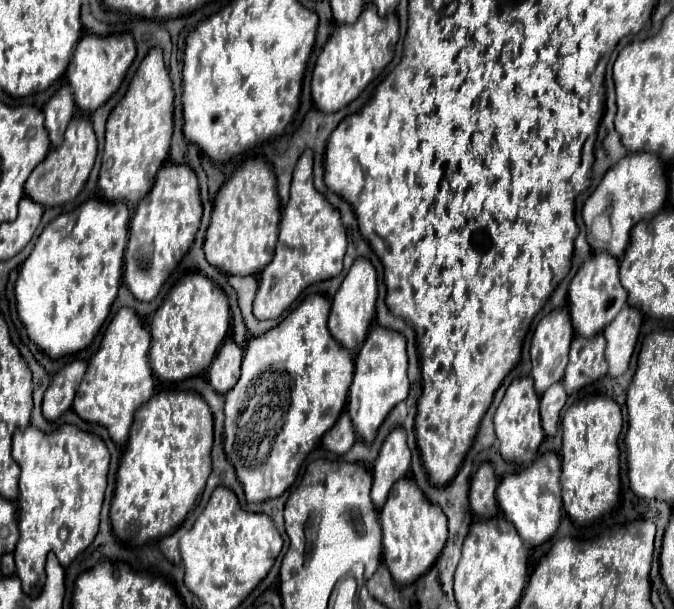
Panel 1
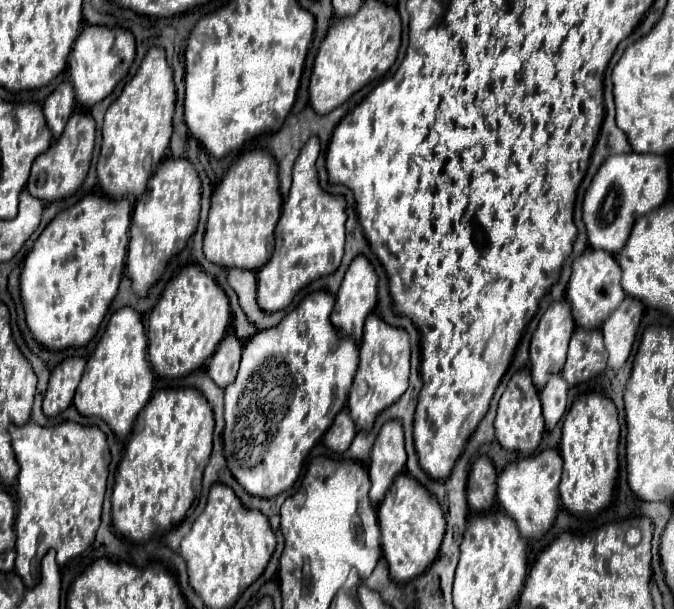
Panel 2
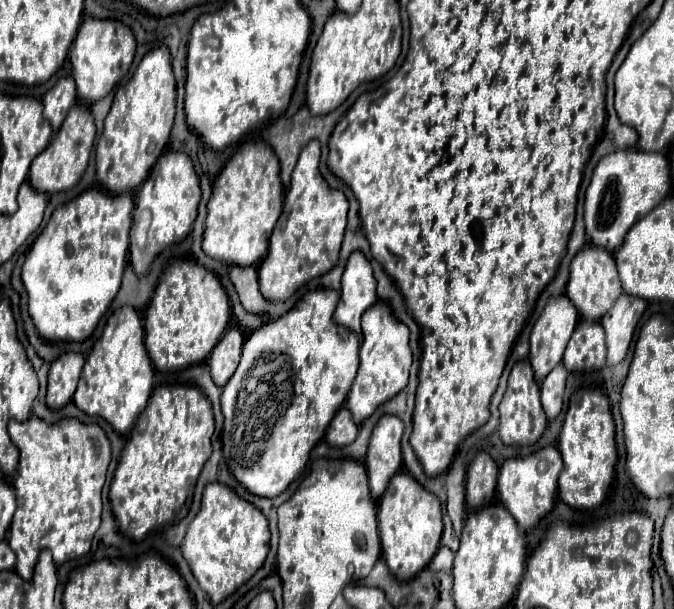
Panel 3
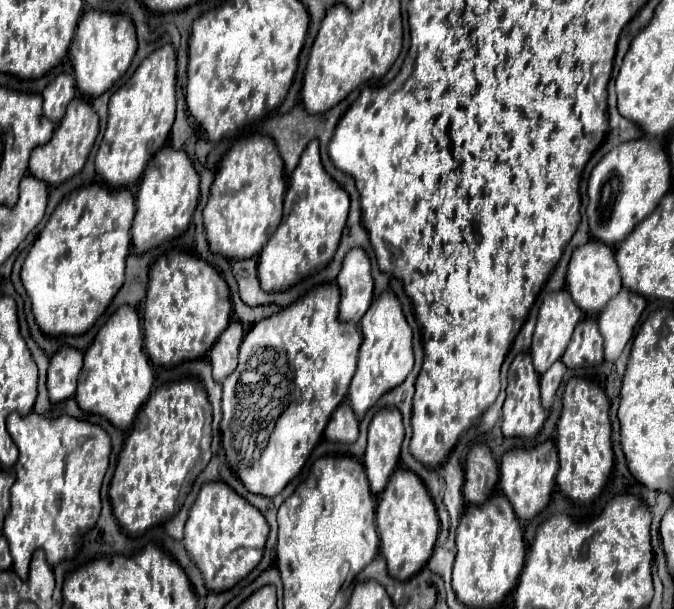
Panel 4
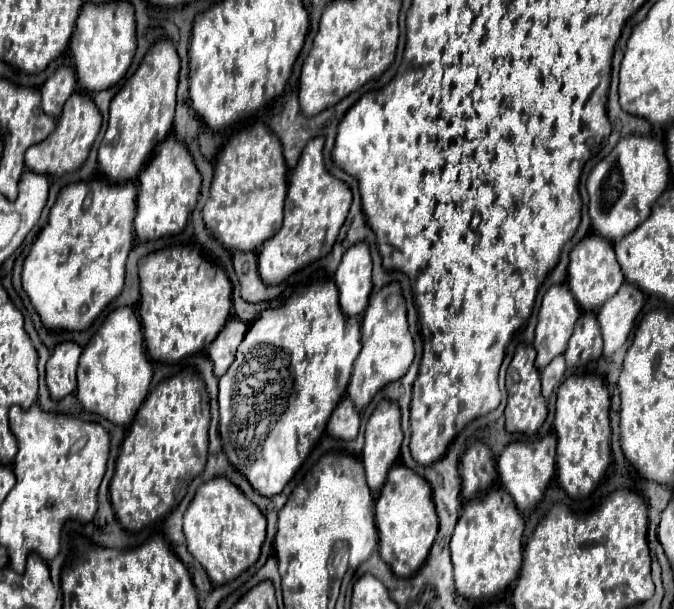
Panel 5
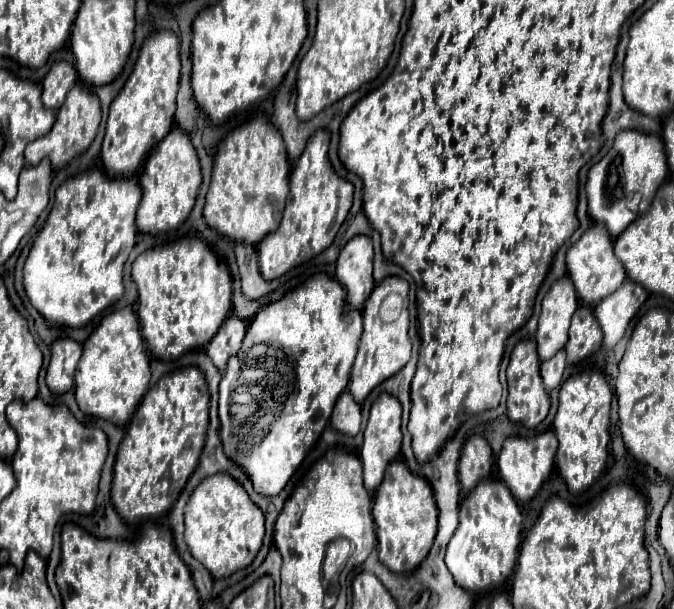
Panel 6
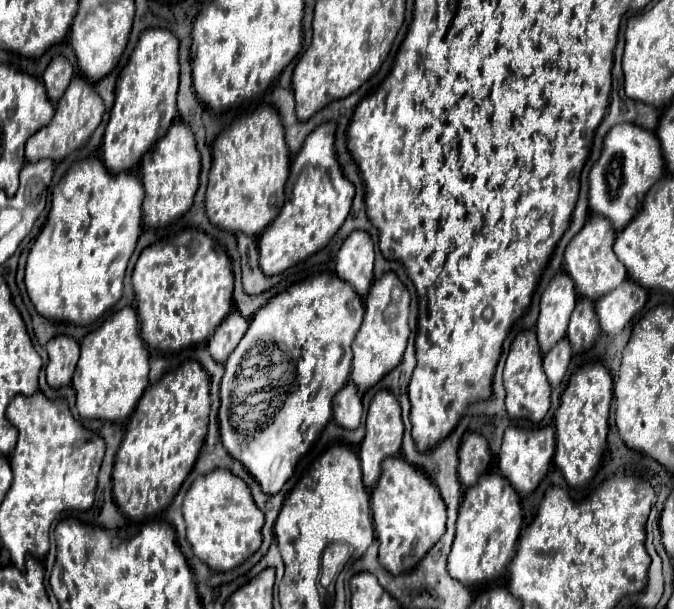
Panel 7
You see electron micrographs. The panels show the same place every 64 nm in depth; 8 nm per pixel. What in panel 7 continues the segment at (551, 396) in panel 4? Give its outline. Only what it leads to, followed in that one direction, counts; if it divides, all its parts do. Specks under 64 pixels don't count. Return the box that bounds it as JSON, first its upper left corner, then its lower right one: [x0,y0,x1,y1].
[544,338,570,388]

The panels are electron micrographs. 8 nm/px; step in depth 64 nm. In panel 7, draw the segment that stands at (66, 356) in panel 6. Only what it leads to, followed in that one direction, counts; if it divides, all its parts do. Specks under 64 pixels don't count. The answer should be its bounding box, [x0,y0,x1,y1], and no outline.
[46,336,80,388]

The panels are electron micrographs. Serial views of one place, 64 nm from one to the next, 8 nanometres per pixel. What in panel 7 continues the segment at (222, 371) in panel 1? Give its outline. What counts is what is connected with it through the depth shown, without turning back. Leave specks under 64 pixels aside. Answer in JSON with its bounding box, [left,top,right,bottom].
[208,312,248,364]

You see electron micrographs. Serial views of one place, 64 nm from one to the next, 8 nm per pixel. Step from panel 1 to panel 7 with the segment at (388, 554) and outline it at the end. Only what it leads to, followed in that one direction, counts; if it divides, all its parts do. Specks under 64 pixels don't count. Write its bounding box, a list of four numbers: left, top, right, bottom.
[372,456,444,574]

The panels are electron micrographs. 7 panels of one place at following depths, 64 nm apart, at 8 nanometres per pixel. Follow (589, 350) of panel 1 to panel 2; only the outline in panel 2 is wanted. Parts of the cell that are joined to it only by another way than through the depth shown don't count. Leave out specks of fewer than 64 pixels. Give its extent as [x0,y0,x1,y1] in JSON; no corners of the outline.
[562,328,606,386]

